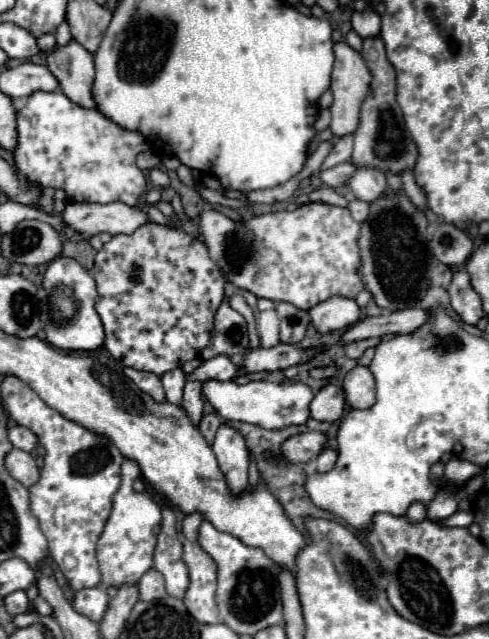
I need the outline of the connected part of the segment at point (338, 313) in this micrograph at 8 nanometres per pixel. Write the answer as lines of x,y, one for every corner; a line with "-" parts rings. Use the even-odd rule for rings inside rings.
332,295
308,311
310,321
318,333
332,333
348,329
360,319
360,307
354,299

